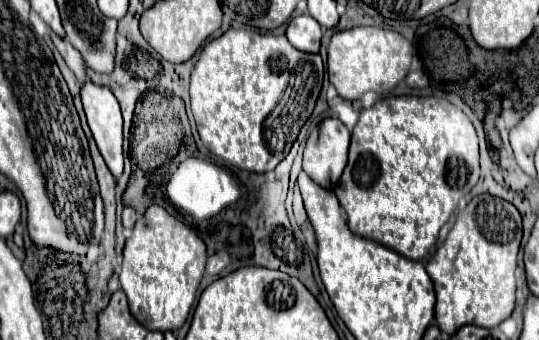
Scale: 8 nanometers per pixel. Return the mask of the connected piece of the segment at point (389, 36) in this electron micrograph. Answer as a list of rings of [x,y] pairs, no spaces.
[[[354,27],[332,35],[328,45],[328,79],[340,97],[360,99],[364,93],[386,93],[392,91],[410,71],[414,57],[414,45],[396,31],[380,27]]]

